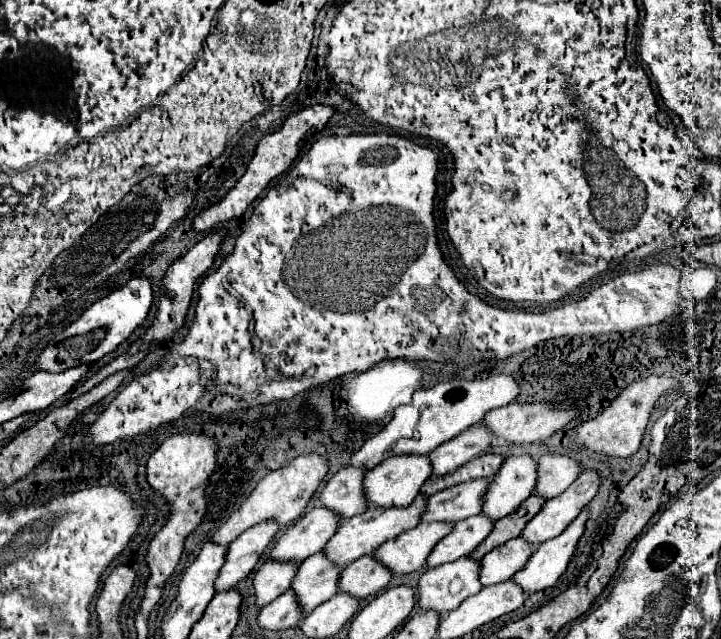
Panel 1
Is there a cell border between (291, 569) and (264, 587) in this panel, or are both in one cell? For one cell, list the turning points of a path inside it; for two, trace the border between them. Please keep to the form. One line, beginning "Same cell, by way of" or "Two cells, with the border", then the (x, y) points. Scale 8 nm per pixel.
Same cell, by way of (277, 579)

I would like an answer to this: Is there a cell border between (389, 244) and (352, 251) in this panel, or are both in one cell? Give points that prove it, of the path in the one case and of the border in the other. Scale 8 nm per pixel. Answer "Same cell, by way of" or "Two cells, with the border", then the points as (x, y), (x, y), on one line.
Same cell, by way of (371, 254)

